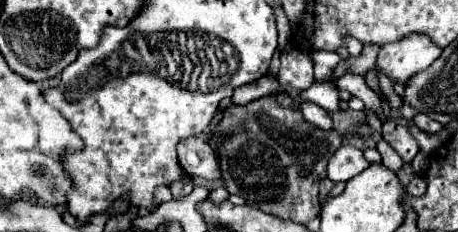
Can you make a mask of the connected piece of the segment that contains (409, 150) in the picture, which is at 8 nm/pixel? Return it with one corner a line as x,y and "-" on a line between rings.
391,119
383,123
383,139
401,155
405,163
411,163
413,157
419,153
417,139
409,133
409,129
399,123
393,123

